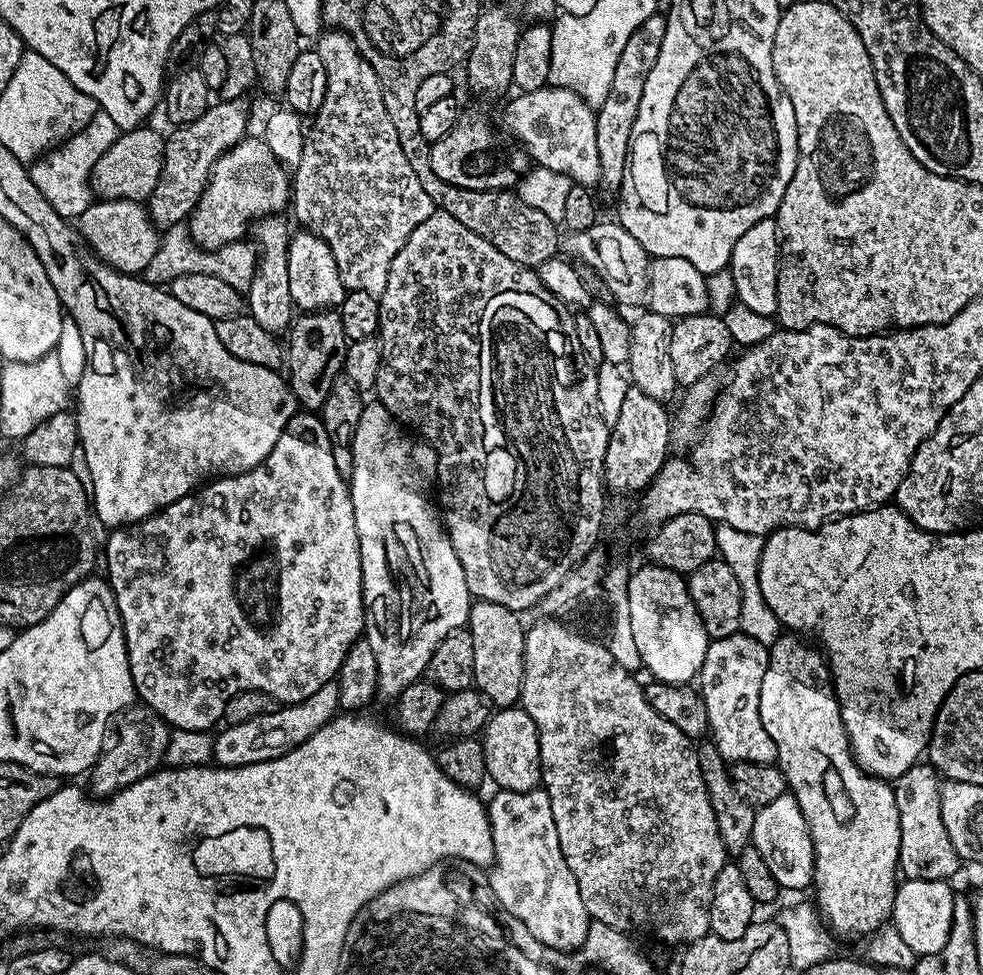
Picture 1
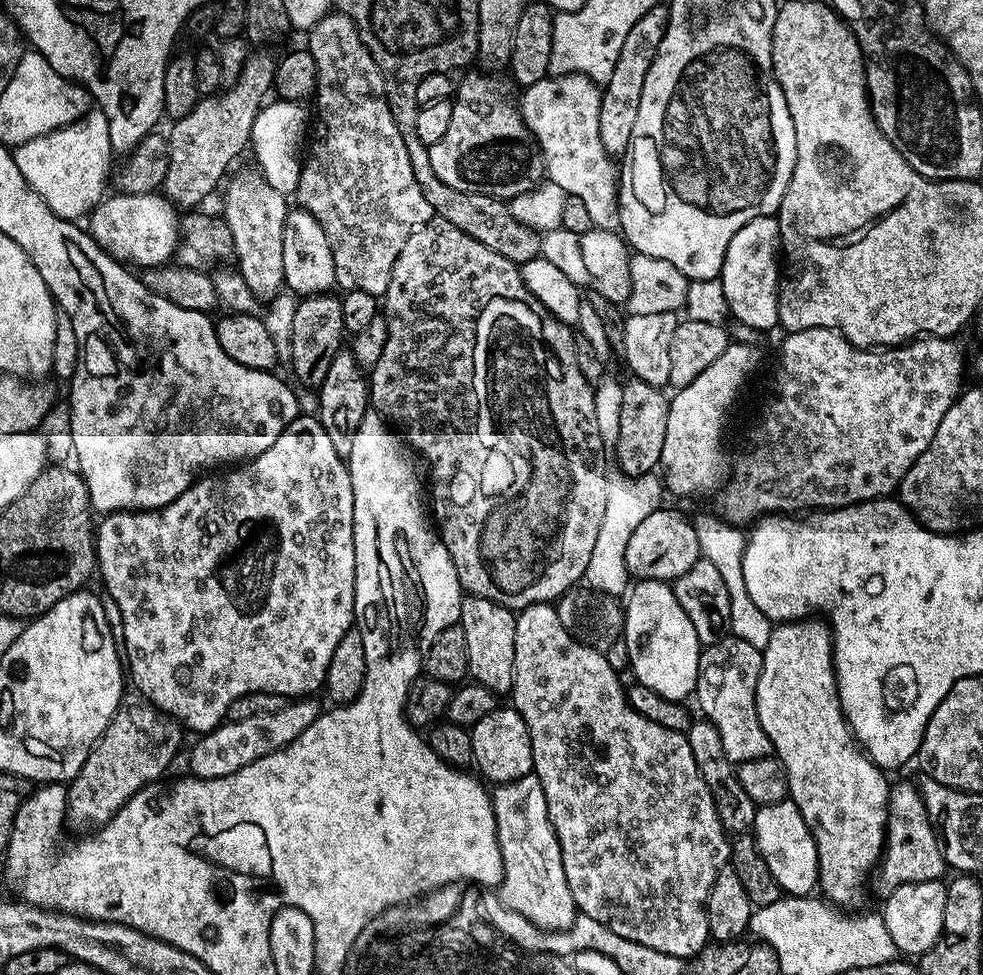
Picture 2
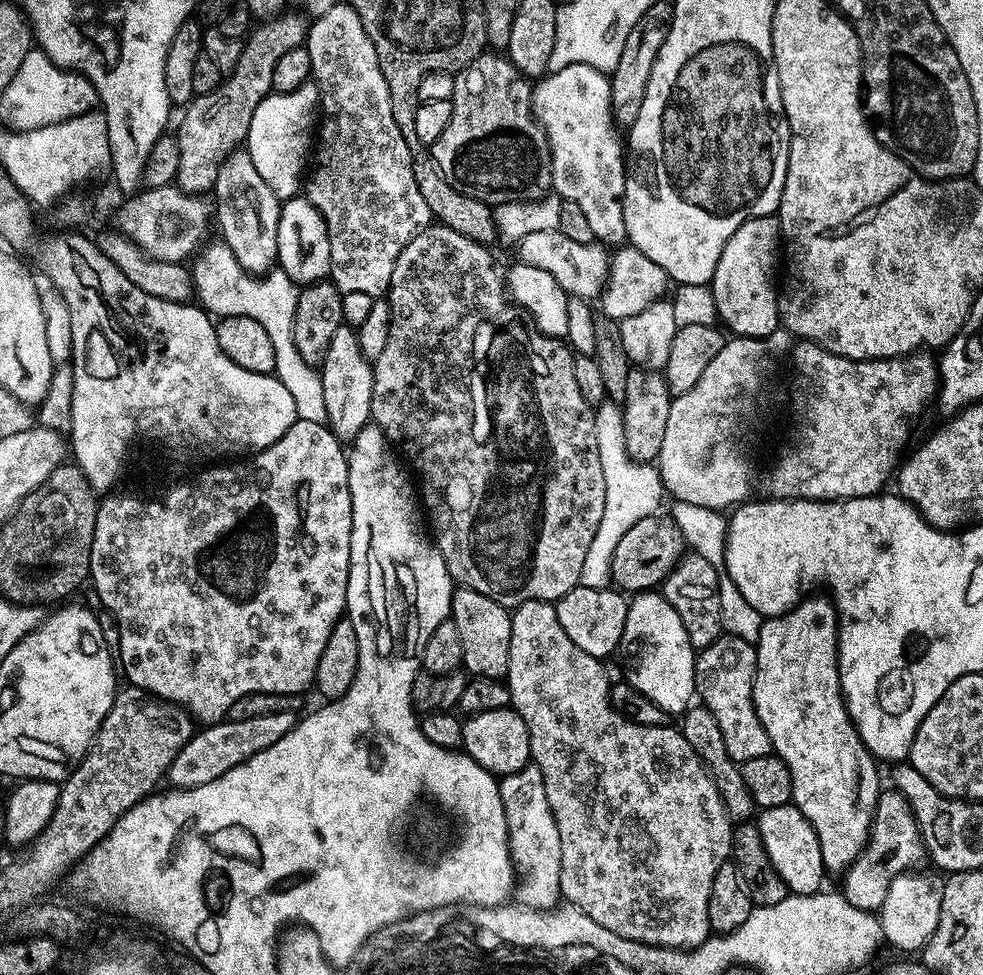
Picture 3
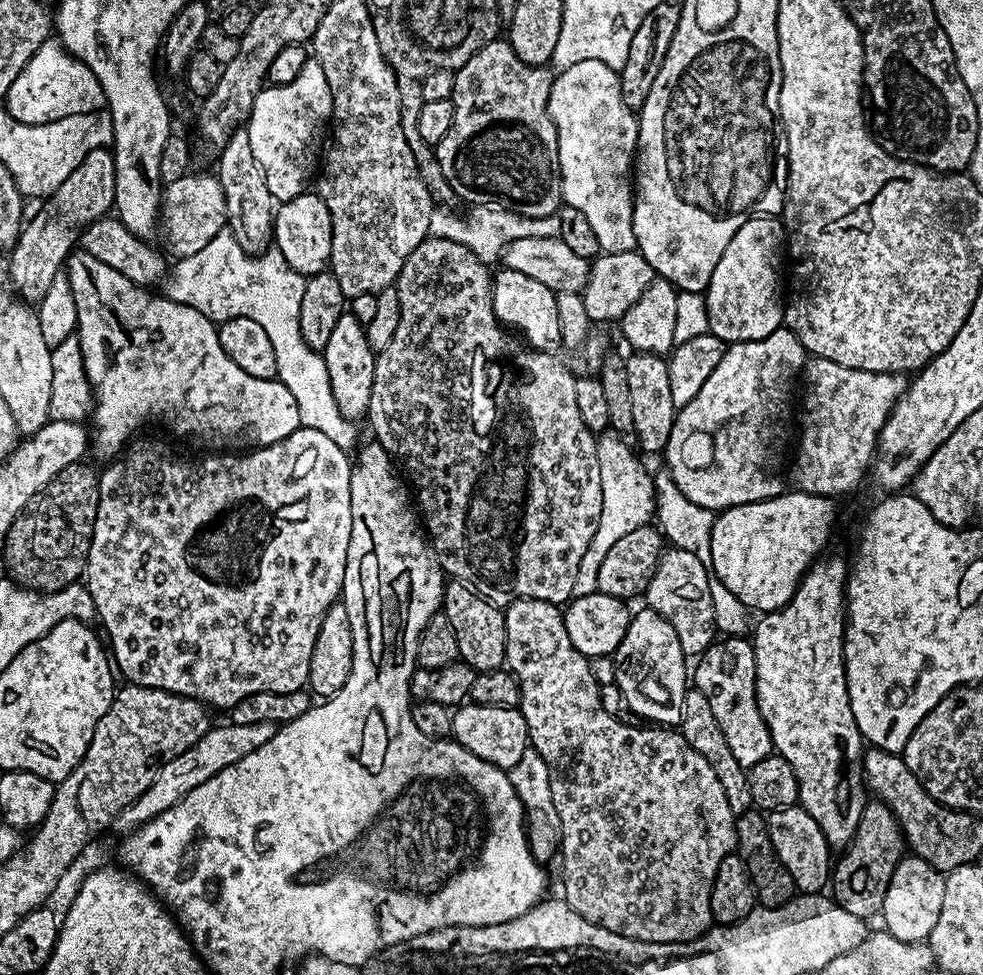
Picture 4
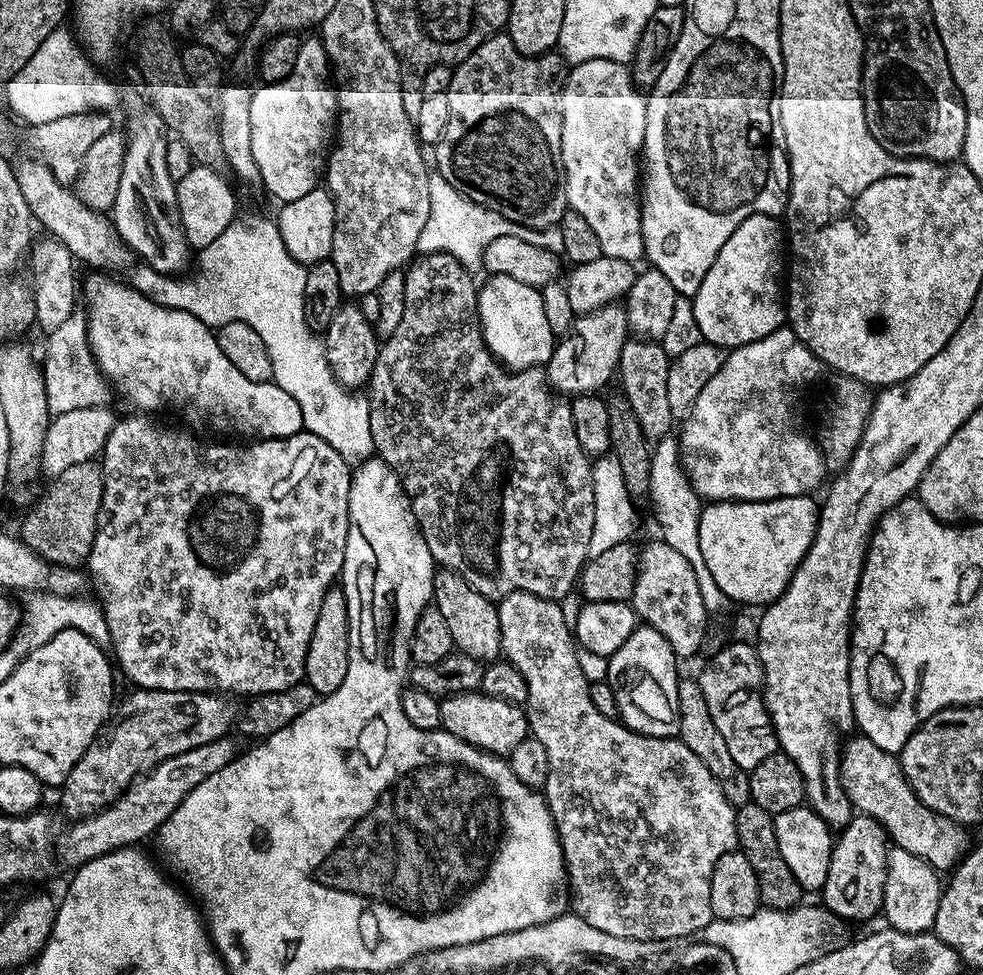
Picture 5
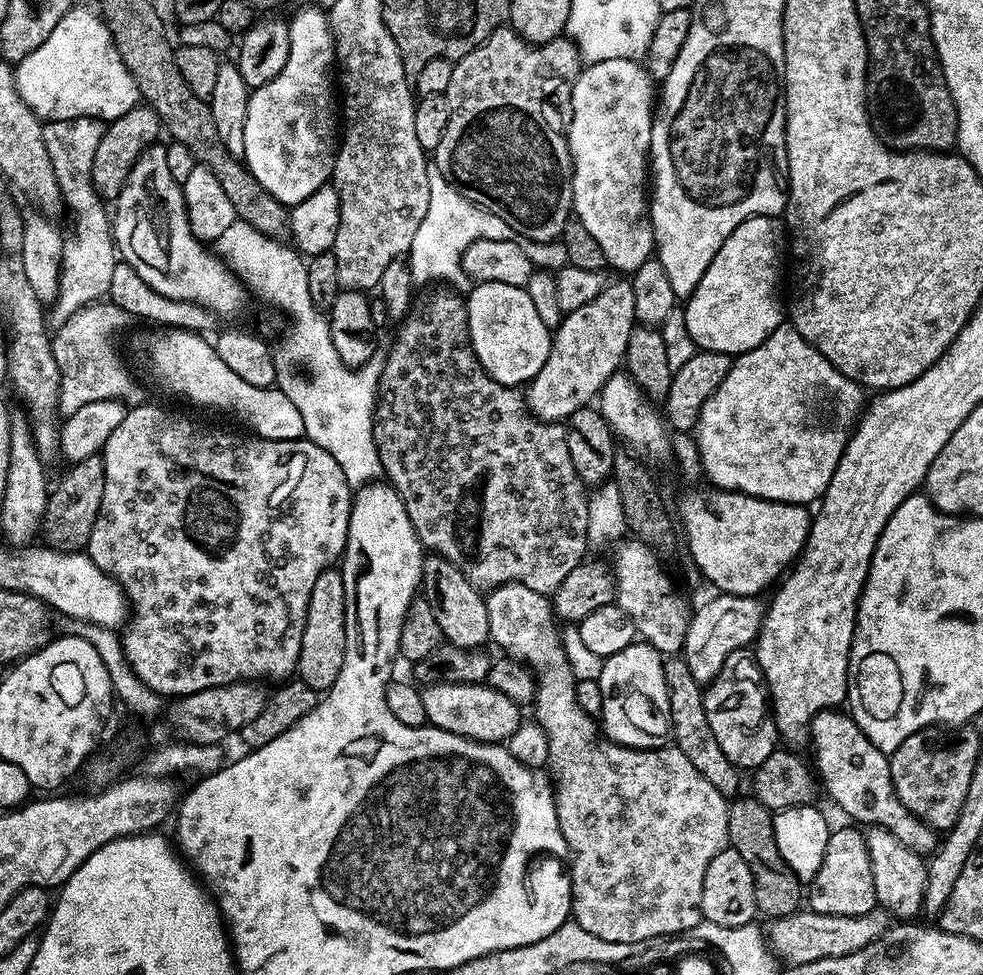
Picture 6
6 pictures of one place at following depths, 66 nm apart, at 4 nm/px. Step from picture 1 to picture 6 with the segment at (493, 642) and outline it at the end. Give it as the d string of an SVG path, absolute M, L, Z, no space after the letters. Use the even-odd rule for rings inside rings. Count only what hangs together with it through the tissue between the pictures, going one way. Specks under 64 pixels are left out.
M435 554L425 555L422 570L422 596L434 610L438 618L438 630L442 630L444 640L459 648L485 647L490 640L490 614L486 614L486 599L481 589L474 587L446 558Z

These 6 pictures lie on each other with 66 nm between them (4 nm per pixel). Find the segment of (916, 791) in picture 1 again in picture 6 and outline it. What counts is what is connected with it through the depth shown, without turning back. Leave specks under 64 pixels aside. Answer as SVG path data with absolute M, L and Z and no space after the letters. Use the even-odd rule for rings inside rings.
M848 827L852 828L829 831L826 858L822 858L818 874L807 885L807 907L818 914L861 916L877 907L874 874L870 870L870 854L864 841L865 833L859 827Z

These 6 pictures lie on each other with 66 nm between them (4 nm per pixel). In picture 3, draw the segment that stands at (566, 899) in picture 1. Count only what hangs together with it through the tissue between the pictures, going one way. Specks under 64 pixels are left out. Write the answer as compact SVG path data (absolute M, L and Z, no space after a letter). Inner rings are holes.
M529 763L522 770L503 777L500 780L502 806L506 810L506 826L508 827L508 849L512 855L512 867L518 877L514 888L515 899L521 900L524 908L547 908L549 910L561 903L560 875L562 874L562 842L558 838L558 826L554 822L554 814L550 802L546 798L546 790L542 782L542 770Z

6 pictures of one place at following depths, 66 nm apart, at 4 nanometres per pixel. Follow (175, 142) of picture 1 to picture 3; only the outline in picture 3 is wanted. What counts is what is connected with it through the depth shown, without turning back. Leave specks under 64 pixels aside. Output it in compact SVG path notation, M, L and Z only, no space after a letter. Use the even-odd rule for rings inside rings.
M285 10L273 20L257 23L240 45L238 66L234 66L231 74L221 79L210 94L196 96L183 109L180 129L174 132L178 142L178 174L174 181L177 188L193 194L208 194L215 189L222 162L226 162L228 155L247 141L250 118L254 118L258 102L266 99L272 91L278 58L301 47L307 41L309 27L309 17L300 10Z

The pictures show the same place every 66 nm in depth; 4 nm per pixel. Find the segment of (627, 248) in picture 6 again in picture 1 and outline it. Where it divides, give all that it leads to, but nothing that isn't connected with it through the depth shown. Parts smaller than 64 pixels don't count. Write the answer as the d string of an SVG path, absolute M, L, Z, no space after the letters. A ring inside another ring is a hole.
M549 86L516 94L504 108L502 128L523 145L539 167L566 174L573 184L583 184L589 190L599 185L596 114L574 90Z

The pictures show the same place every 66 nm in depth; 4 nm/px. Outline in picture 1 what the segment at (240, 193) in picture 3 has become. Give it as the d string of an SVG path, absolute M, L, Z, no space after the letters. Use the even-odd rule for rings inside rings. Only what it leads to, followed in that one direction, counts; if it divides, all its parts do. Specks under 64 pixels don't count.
M273 214L263 217L254 224L255 243L258 245L256 273L246 289L246 312L262 326L262 330L273 334L287 333L294 319L294 305L290 298L290 274L288 273L288 242L290 231L285 217Z

